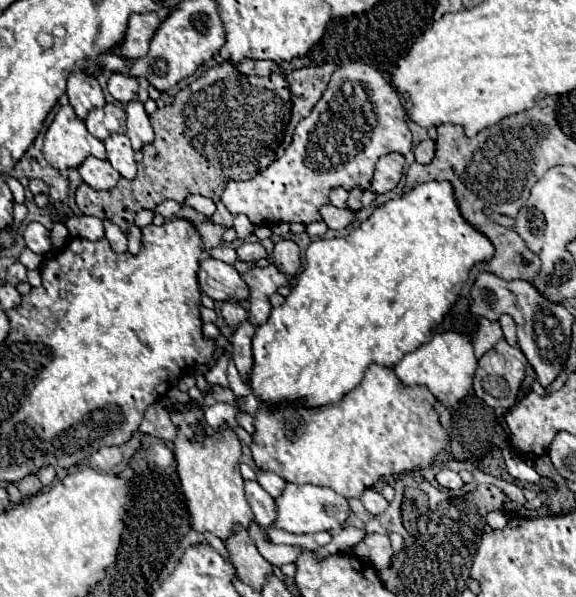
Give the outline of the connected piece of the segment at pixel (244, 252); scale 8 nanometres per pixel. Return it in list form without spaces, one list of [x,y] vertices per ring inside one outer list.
[[[244,241],[242,245],[238,245],[236,251],[238,251],[240,261],[250,261],[250,263],[256,263],[256,261],[268,257],[266,249],[260,243],[250,243],[250,241]]]

